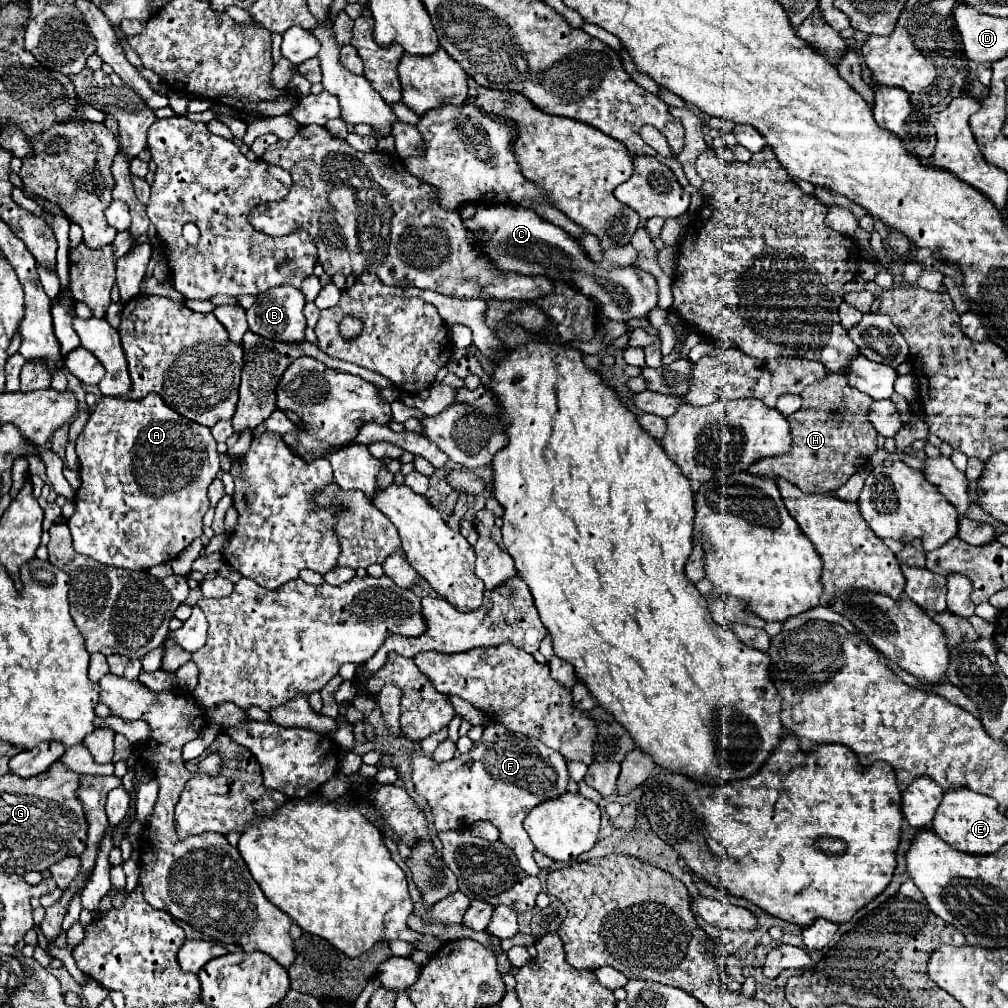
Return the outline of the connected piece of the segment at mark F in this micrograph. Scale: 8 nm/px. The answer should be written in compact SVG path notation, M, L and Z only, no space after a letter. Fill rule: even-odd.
M502 734L494 744L474 742L472 750L454 760L436 764L418 748L412 756L412 780L416 792L422 794L434 812L436 830L468 828L476 820L490 820L500 830L500 840L512 848L524 872L538 876L540 868L534 860L534 844L522 822L532 808L544 800L558 798L568 792L566 758L536 738L522 734Z

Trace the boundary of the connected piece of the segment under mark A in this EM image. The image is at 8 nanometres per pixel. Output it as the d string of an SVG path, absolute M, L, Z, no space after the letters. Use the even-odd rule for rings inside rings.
M156 394L142 400L104 396L94 406L84 432L76 440L82 486L76 492L76 514L68 520L74 548L100 564L148 570L174 560L194 538L202 536L202 518L208 512L208 486L220 470L216 440L208 426L196 424L168 408Z

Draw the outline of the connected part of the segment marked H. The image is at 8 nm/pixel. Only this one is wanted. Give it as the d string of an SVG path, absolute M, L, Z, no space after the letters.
M834 372L804 388L800 396L802 408L788 416L792 428L790 450L776 458L758 460L748 472L768 478L772 478L772 474L782 476L804 492L834 492L858 468L866 466L878 448L878 432L868 420L868 404L872 404L872 398L856 392L856 388L848 388L848 378Z

